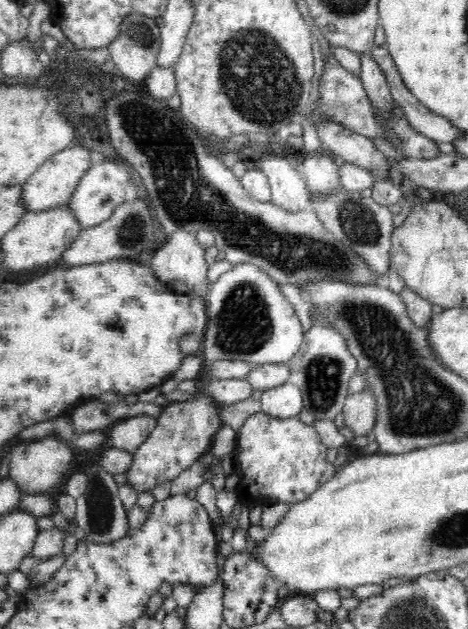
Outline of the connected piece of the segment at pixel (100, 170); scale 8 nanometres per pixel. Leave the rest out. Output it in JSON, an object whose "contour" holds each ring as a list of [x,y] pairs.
{"contour":[[[108,155],[108,159],[104,159],[102,163],[92,164],[68,201],[68,208],[78,220],[80,227],[89,228],[106,221],[114,209],[125,202],[124,193],[130,181],[131,176],[124,162],[118,158],[112,159],[112,155]]]}

